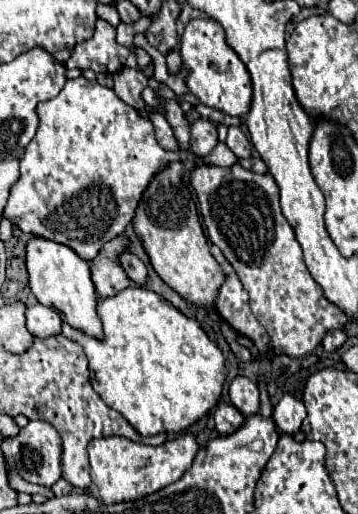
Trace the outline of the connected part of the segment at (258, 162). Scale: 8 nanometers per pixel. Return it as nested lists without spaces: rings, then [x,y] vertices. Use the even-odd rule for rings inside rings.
[[[260,158],[238,159],[238,163],[247,170],[264,174],[268,172],[266,164]]]

